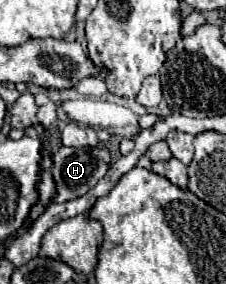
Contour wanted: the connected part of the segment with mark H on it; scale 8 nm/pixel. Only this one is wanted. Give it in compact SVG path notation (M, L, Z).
M97 145L93 149L59 147L53 155L53 179L57 185L55 201L63 203L85 195L109 169L109 149Z

